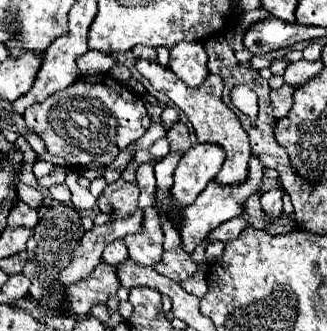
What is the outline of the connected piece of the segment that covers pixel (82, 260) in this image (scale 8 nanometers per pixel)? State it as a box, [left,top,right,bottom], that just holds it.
[59,209,143,285]

